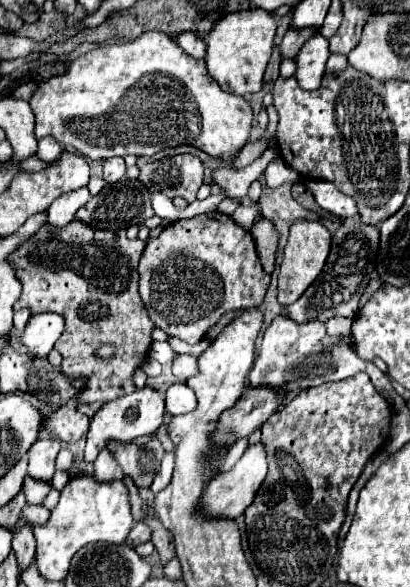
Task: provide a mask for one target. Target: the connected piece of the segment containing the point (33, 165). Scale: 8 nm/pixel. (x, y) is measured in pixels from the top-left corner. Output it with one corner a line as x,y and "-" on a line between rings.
33,155
31,159
25,159
25,161
21,163
21,171
43,171
43,169
51,167
51,165
57,163
57,161
59,161
59,157
57,157
55,161
51,161
51,163
45,163
45,161
41,161
41,159
37,159
37,157

